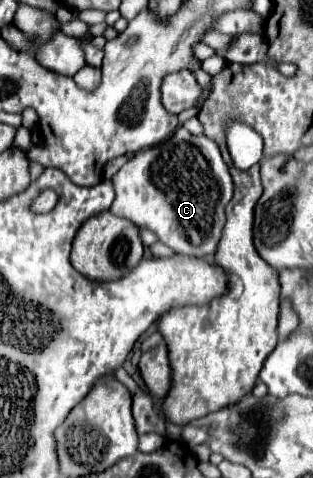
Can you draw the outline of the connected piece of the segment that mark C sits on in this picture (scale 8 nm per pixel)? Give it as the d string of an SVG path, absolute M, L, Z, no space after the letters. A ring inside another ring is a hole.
M179 127L167 141L135 153L113 177L115 201L111 211L139 227L151 229L175 253L213 255L225 225L225 205L233 195L233 181L219 145L205 135L191 135Z

